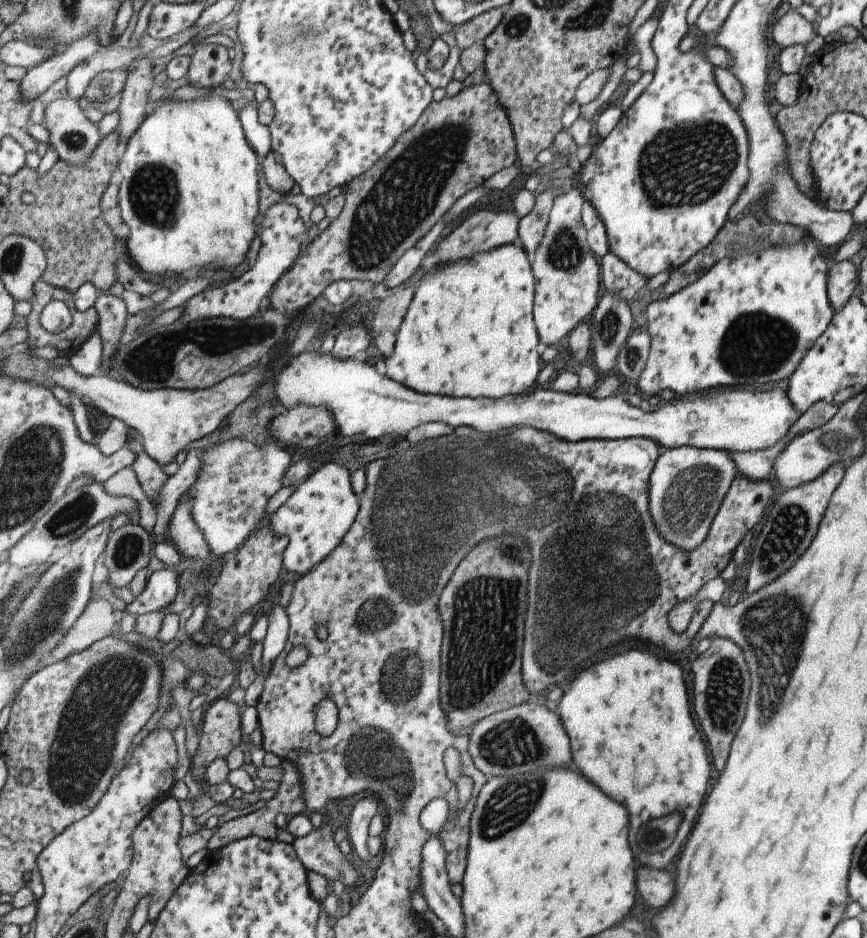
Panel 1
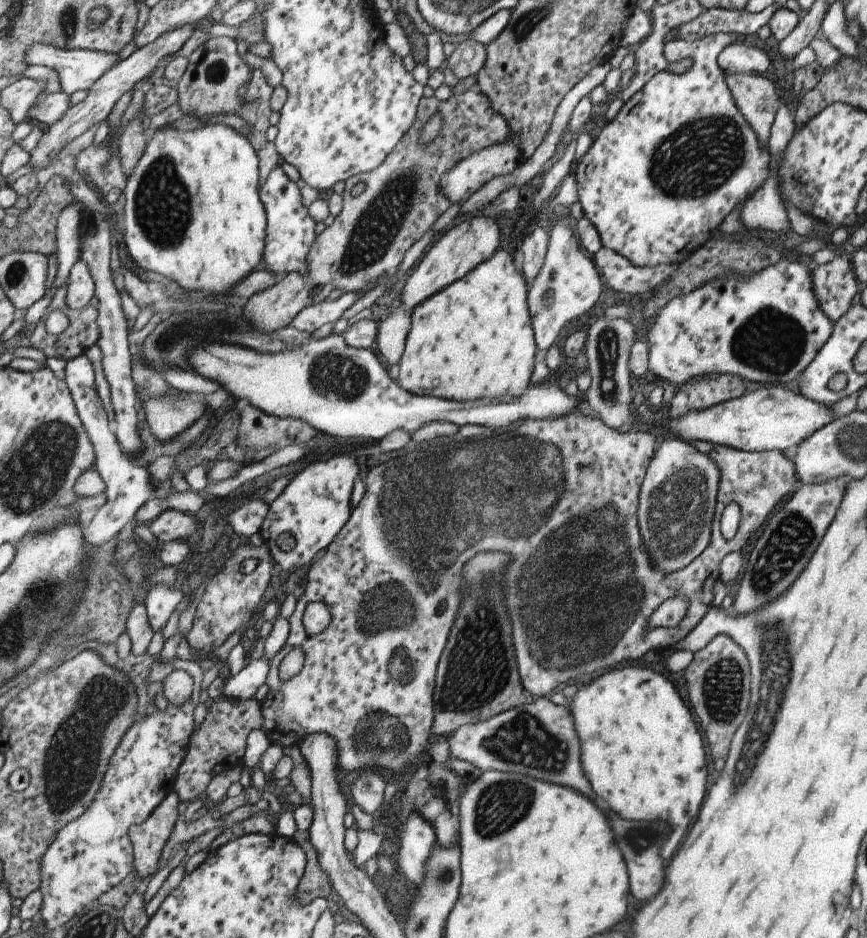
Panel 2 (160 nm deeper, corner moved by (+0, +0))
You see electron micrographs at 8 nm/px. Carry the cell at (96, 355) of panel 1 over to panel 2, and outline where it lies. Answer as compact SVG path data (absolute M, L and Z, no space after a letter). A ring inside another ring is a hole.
M85 354L69 359L67 362L65 380L72 391L73 398L76 399L81 420L92 438L97 453L95 469L106 486L107 502L96 512L84 530L86 543L88 546L95 547L109 542L113 536L118 536L129 523L134 524L135 514L139 512L144 502L153 497L154 488L150 472L141 464L134 463L122 449L114 424L109 420L104 402L98 393L96 370L90 358Z

